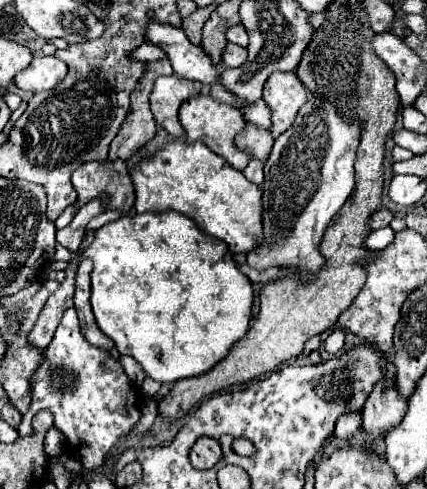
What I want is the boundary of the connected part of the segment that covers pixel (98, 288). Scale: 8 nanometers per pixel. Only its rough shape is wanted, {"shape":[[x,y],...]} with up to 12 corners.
{"shape":[[179,212],[95,230],[91,306],[157,382],[251,326],[229,246]]}

